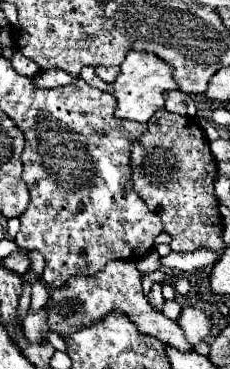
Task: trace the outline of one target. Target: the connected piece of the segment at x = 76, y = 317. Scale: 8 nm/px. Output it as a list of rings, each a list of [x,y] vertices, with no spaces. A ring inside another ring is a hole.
[[[111,260],[95,276],[81,276],[81,296],[75,296],[75,290],[69,290],[69,284],[73,286],[73,282],[67,282],[67,284],[63,284],[63,288],[55,288],[51,292],[51,298],[47,302],[49,306],[45,308],[49,330],[53,330],[61,336],[67,336],[71,332],[77,332],[79,328],[85,328],[85,326],[91,326],[91,324],[103,320],[111,312],[125,312],[133,320],[133,324],[139,328],[139,332],[155,336],[161,342],[171,344],[173,348],[179,348],[179,350],[193,348],[185,340],[179,324],[169,320],[167,316],[163,316],[163,312],[155,310],[149,304],[147,296],[141,290],[141,274],[133,260]],[[51,306],[59,306],[59,308],[51,308]]]

